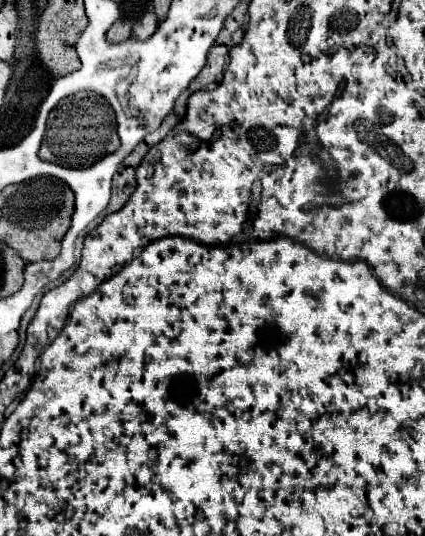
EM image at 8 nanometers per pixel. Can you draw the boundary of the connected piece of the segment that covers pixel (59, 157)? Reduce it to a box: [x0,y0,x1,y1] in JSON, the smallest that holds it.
[39,93,119,169]

